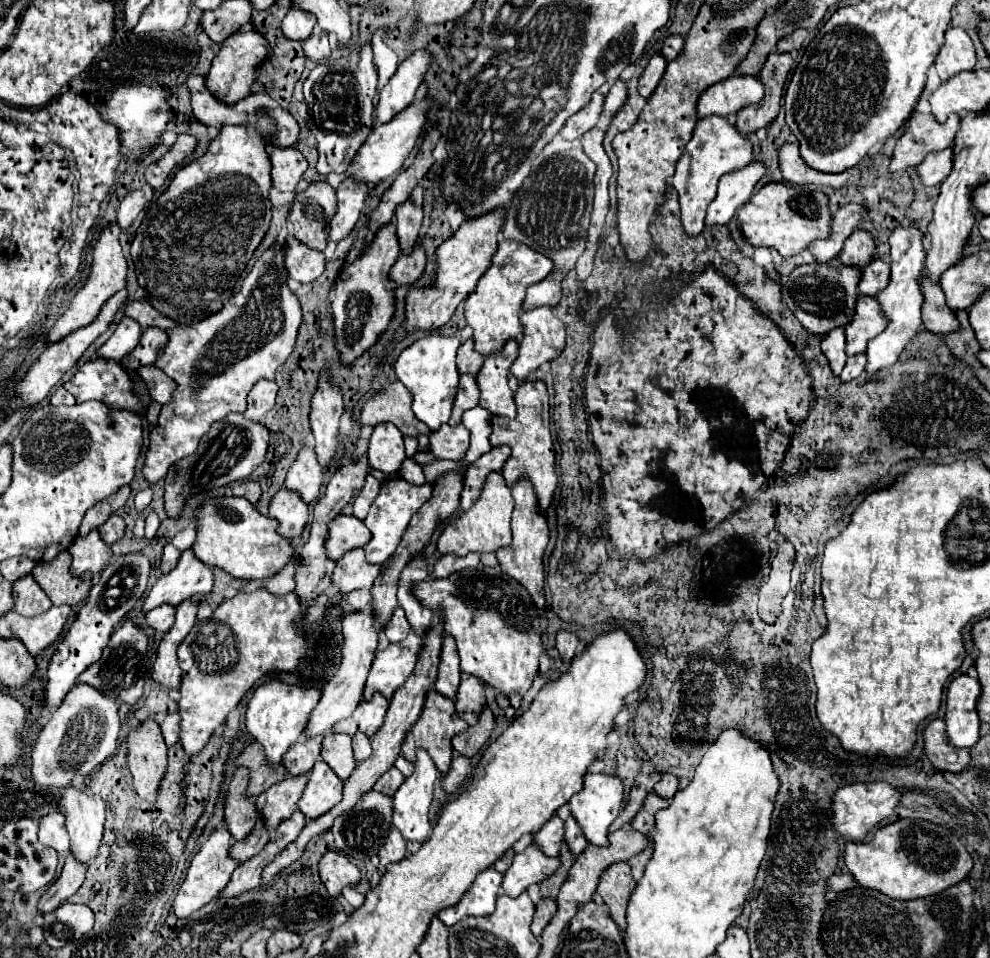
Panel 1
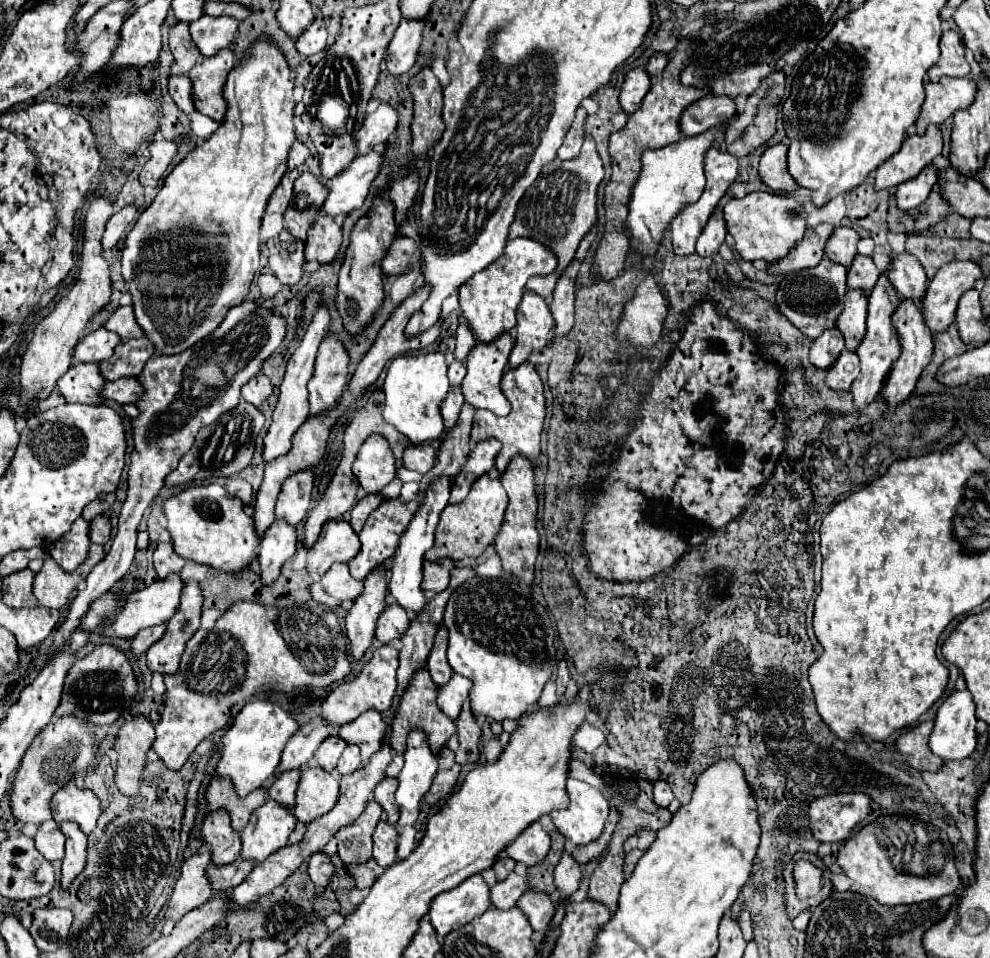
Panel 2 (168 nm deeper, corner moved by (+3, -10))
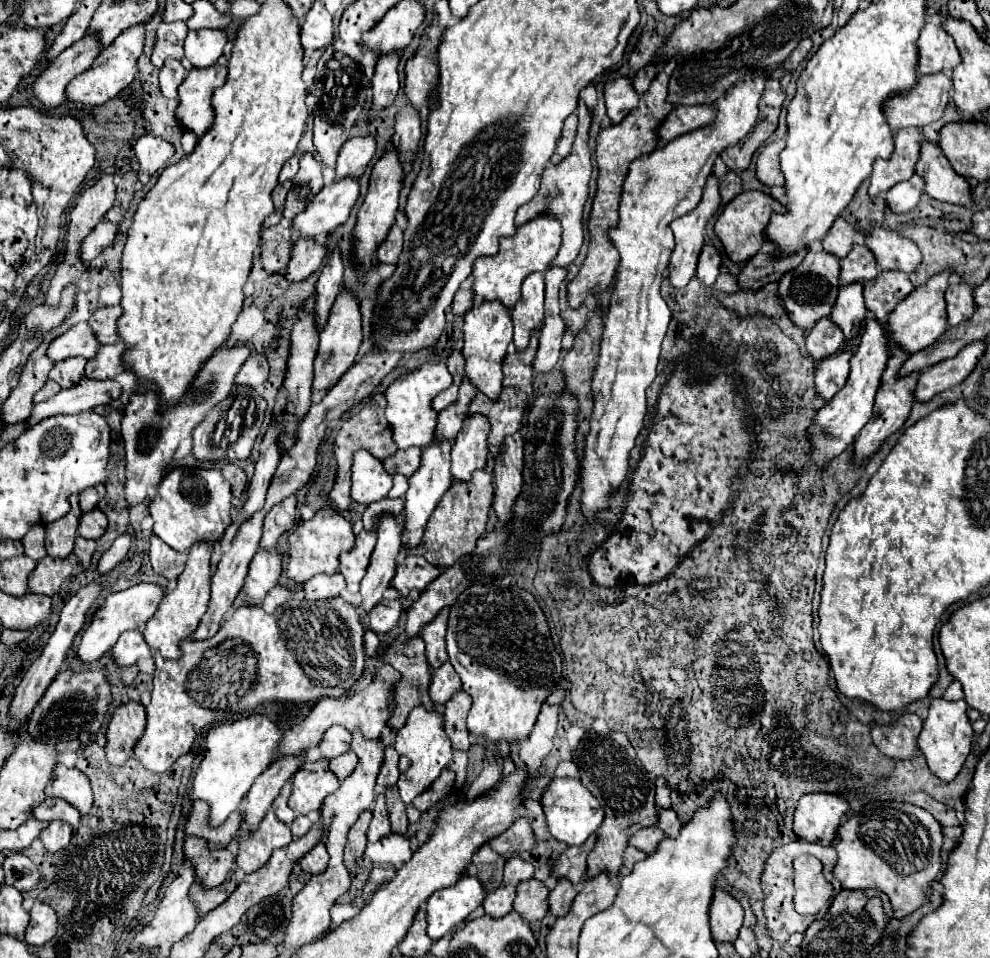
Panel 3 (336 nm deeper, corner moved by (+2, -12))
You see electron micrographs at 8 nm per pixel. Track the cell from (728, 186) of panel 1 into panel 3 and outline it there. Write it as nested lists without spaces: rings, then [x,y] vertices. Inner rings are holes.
[[[707,242],[701,250],[701,256],[699,256],[699,266],[697,266],[697,278],[705,284],[705,286],[711,286],[719,274],[719,268],[721,268],[721,254],[719,250]]]

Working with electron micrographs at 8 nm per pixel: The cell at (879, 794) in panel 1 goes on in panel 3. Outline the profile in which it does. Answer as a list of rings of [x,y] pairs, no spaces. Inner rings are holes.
[[[805,794],[795,808],[793,830],[801,840],[827,846],[833,842],[843,824],[843,816],[849,814],[849,810],[849,802],[837,794]]]

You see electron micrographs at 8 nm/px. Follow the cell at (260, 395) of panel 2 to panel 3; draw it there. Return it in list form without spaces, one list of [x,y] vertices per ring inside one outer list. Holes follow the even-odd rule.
[[[253,354],[247,364],[243,364],[243,370],[239,370],[235,382],[245,384],[251,388],[261,388],[267,382],[269,376],[269,364],[263,354]]]

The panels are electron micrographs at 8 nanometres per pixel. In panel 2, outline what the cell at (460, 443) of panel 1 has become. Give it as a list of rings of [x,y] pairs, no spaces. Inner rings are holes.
[[[438,440],[438,442],[410,444],[410,446],[406,448],[404,458],[402,458],[404,468],[416,470],[416,472],[420,472],[420,474],[426,474],[426,472],[434,466],[434,462],[436,462],[438,446],[440,446],[440,440]]]

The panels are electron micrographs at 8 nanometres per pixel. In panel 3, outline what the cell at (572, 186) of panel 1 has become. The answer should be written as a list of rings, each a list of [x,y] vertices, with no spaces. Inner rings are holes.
[[[579,100],[579,108],[577,108],[577,116],[579,116],[579,128],[577,128],[577,138],[573,144],[573,152],[571,156],[567,156],[567,160],[563,160],[557,166],[547,166],[541,178],[541,188],[539,192],[533,196],[533,200],[529,200],[527,204],[523,204],[517,210],[515,216],[515,226],[523,226],[539,216],[551,214],[555,220],[561,222],[563,226],[563,244],[559,248],[557,258],[553,260],[551,268],[555,266],[569,266],[577,254],[579,248],[583,244],[585,238],[585,228],[583,228],[583,208],[589,200],[589,180],[591,180],[591,150],[589,150],[589,128],[591,128],[591,114],[585,108],[585,104]]]

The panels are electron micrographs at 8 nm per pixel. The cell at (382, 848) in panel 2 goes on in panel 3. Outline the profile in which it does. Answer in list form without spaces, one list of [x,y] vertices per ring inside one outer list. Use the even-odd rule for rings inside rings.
[[[377,796],[375,808],[373,808],[373,822],[371,822],[367,836],[369,836],[369,842],[377,842],[389,834],[391,834],[391,828],[389,828],[389,814],[385,808],[385,798]]]

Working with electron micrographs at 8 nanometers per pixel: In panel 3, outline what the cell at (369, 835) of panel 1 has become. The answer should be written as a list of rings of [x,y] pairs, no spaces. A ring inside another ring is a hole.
[[[365,810],[365,812],[359,814],[357,822],[351,826],[349,840],[347,840],[347,846],[345,846],[345,860],[357,862],[363,856],[365,846],[367,846],[367,830],[369,830],[371,818],[373,818],[371,810]]]

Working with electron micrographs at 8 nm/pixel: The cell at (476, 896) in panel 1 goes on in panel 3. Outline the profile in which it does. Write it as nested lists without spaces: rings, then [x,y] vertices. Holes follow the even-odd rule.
[[[463,876],[455,886],[437,890],[427,900],[427,934],[433,940],[443,938],[457,924],[467,920],[469,914],[483,904],[485,896],[485,888],[473,876]]]

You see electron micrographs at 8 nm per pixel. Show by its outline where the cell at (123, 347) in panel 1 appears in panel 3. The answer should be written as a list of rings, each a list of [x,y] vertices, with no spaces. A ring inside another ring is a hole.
[[[77,322],[63,336],[59,336],[59,340],[51,342],[49,356],[55,362],[67,360],[73,356],[83,356],[91,360],[95,358],[97,350],[99,350],[99,340],[95,332],[91,332],[89,322]]]

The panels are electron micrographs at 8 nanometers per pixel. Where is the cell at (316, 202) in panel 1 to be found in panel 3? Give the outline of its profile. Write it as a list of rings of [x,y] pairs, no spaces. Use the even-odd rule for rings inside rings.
[[[303,154],[301,156],[301,168],[293,178],[293,186],[287,194],[285,210],[283,216],[287,222],[293,222],[293,218],[303,212],[303,208],[309,204],[309,200],[319,194],[323,188],[323,178],[321,178],[321,164],[311,156]]]

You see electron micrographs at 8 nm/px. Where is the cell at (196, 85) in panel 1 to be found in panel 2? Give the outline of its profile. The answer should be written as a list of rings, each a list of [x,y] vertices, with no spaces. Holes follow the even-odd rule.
[[[170,76],[168,78],[168,94],[172,96],[172,100],[176,102],[176,106],[184,112],[184,114],[192,114],[194,112],[194,104],[192,104],[192,82],[188,76]]]

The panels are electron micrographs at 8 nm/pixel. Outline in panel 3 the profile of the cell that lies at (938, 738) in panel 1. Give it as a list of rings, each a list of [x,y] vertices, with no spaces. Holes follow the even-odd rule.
[[[903,714],[891,726],[871,726],[873,744],[893,760],[913,760],[917,754],[917,738],[921,734],[923,720],[917,714]]]

